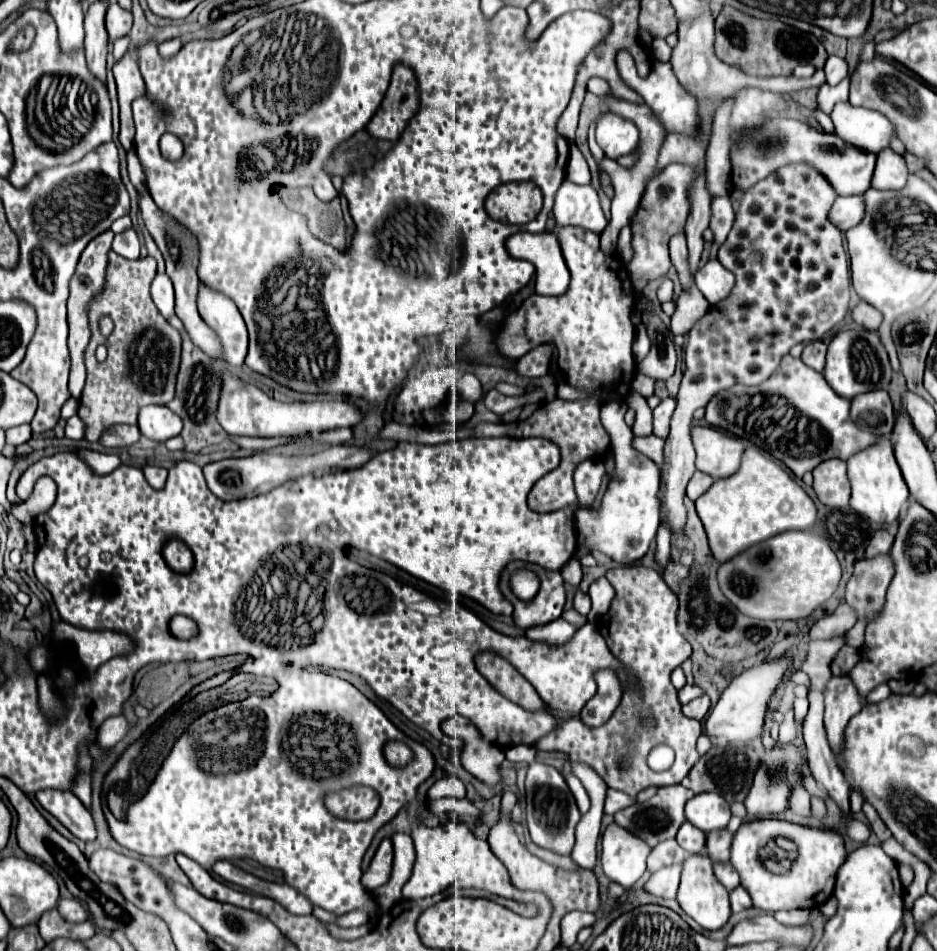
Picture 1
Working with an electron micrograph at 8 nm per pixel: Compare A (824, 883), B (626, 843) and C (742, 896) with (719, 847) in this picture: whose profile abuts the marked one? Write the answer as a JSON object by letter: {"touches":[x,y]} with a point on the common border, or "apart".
{"A":{"touches":[730,847]},"B":"apart","C":"apart"}

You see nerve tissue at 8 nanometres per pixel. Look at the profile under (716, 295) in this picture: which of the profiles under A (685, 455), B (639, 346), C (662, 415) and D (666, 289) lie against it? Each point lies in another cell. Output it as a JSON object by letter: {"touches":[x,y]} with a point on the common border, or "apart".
{"A":{"touches":[734,280]},"B":"apart","C":"apart","D":"apart"}

